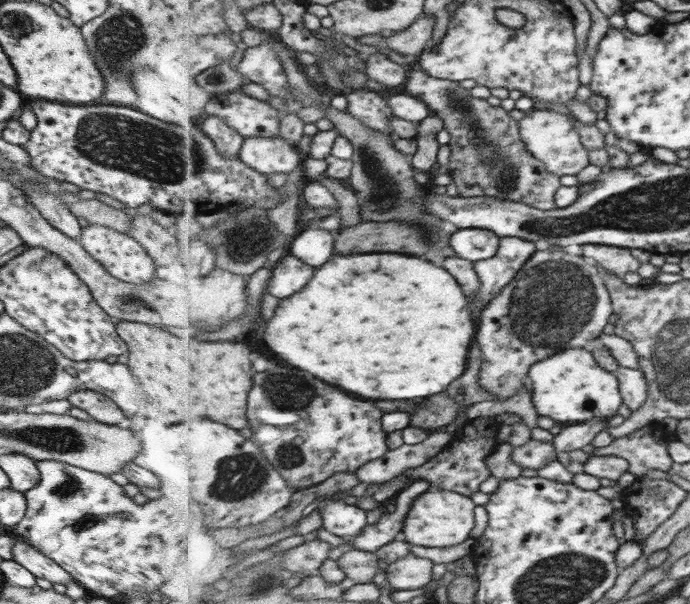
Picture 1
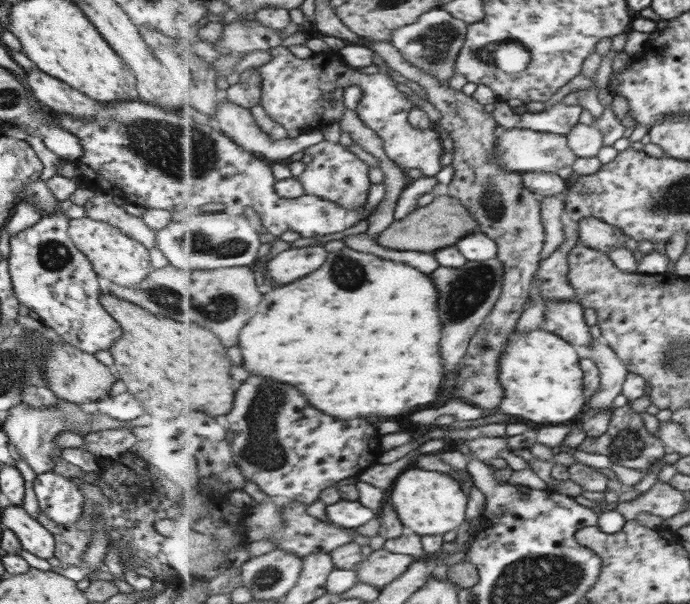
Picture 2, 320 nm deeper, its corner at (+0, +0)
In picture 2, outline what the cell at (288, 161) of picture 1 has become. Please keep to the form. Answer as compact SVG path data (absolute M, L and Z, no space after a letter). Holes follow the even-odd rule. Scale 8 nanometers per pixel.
M225 99L225 102L221 102L219 112L216 113L215 119L217 120L219 130L233 139L239 146L259 157L263 156L273 162L287 163L293 154L304 152L306 148L316 146L325 141L323 132L319 130L302 131L295 139L287 137L281 140L271 139L271 137L259 127L256 118L252 115L250 110L239 106L239 104L233 104L233 102L229 102L227 99Z

